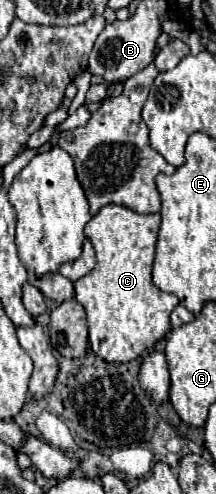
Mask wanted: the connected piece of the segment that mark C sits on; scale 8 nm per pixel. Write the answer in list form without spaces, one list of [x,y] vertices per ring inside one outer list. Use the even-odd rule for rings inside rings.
[[[114,203],[104,205],[84,227],[86,237],[94,245],[98,263],[88,275],[84,275],[74,283],[74,295],[76,295],[76,301],[86,309],[90,347],[96,357],[102,357],[108,363],[128,363],[140,357],[144,351],[152,349],[170,331],[170,313],[180,301],[176,295],[164,293],[152,283],[152,261],[154,261],[158,229],[160,229],[158,213],[142,215]]]

